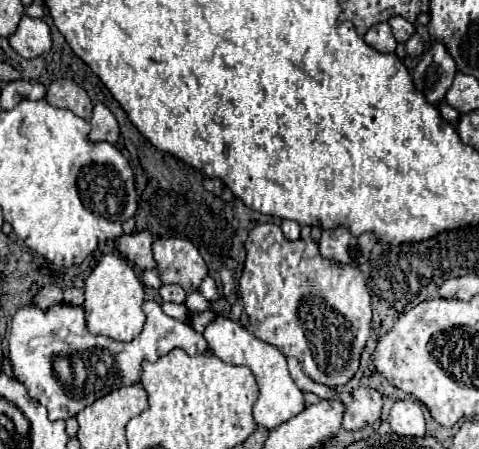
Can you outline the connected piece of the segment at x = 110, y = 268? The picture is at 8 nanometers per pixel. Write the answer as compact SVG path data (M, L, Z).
M106 254L98 266L92 270L84 284L84 312L86 312L86 326L92 334L102 334L114 340L134 340L144 328L144 286L136 278L132 264L122 258L120 254Z

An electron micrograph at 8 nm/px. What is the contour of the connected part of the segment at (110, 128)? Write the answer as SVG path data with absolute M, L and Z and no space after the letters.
M104 104L94 106L90 124L92 124L92 132L90 132L92 142L110 142L110 144L114 144L120 136L118 122L116 122L114 114Z

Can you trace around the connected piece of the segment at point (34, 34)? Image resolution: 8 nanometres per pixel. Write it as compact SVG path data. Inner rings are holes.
M28 14L22 16L16 32L8 38L12 48L24 58L38 58L50 50L52 38L50 28L40 18L30 18Z

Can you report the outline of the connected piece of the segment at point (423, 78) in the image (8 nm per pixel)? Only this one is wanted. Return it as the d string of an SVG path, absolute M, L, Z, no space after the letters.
M434 42L416 64L412 78L416 88L426 96L426 100L438 104L450 88L454 74L456 62L452 60L450 52L444 48L444 44Z

